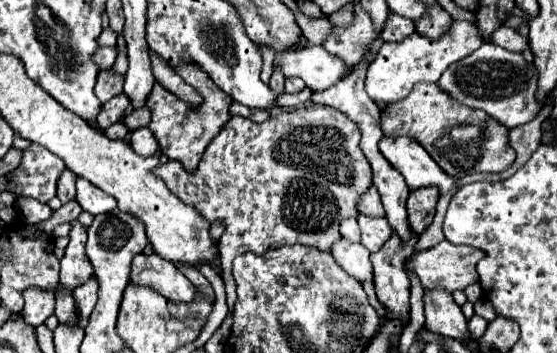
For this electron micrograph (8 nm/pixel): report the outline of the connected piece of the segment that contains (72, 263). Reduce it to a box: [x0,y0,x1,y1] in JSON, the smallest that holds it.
[60,221,92,289]

